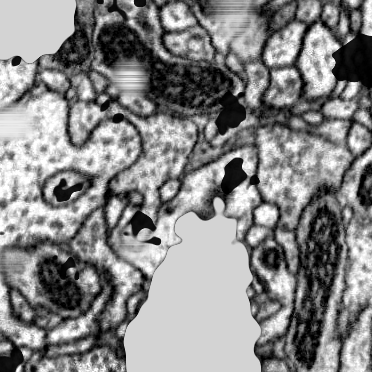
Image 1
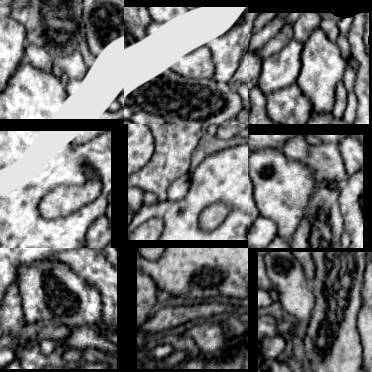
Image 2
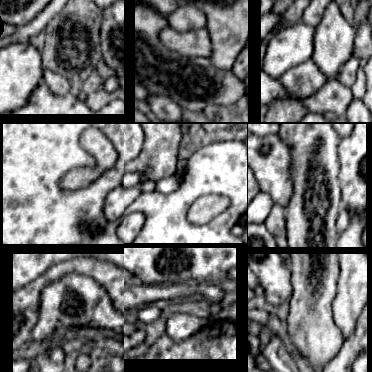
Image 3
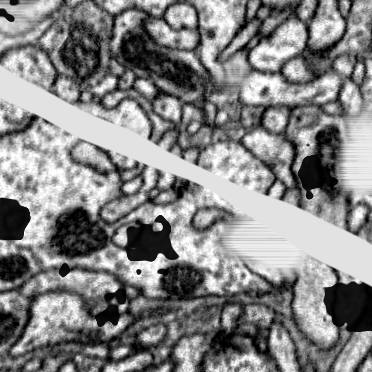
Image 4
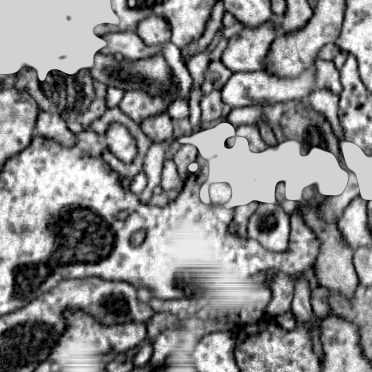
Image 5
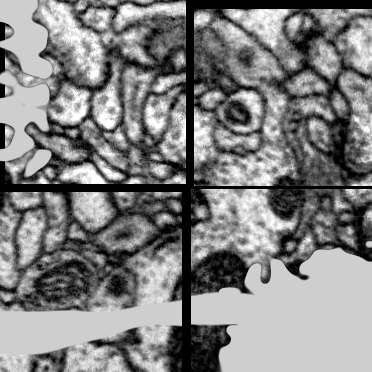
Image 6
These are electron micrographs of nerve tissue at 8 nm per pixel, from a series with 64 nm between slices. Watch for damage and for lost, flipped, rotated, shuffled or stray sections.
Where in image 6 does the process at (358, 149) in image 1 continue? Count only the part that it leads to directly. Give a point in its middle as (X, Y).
(100, 18)

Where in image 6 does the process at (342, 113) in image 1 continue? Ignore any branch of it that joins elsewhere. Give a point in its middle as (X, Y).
(107, 110)

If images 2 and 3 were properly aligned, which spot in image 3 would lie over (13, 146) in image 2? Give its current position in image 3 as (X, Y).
(36, 146)

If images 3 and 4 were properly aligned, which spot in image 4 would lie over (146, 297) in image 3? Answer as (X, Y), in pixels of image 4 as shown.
(156, 314)

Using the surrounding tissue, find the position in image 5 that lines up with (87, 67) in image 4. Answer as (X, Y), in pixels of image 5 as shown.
(66, 94)

